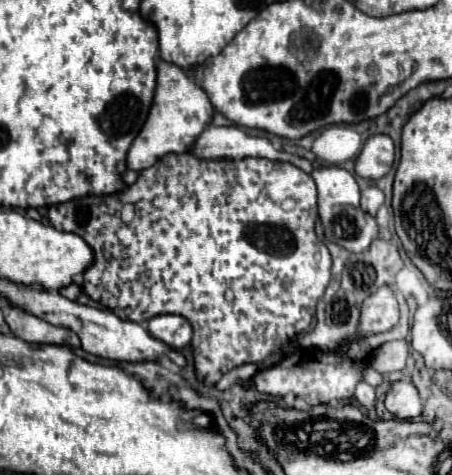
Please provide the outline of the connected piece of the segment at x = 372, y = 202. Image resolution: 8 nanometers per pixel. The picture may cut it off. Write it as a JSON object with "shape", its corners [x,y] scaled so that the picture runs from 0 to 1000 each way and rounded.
{"shape":[[[814,392],[814,396],[801,400],[796,434],[801,434],[801,442],[805,442],[810,451],[832,455],[836,438],[845,434],[845,425],[850,425],[850,408],[845,408],[845,400],[836,400],[832,392]]]}

